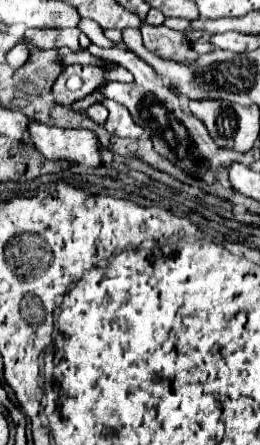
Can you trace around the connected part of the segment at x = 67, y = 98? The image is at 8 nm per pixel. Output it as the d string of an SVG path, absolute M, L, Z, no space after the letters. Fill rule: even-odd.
M71 64L65 66L61 76L53 84L53 96L57 104L71 106L85 96L89 96L99 84L115 80L115 70L107 72L99 66L89 64Z

